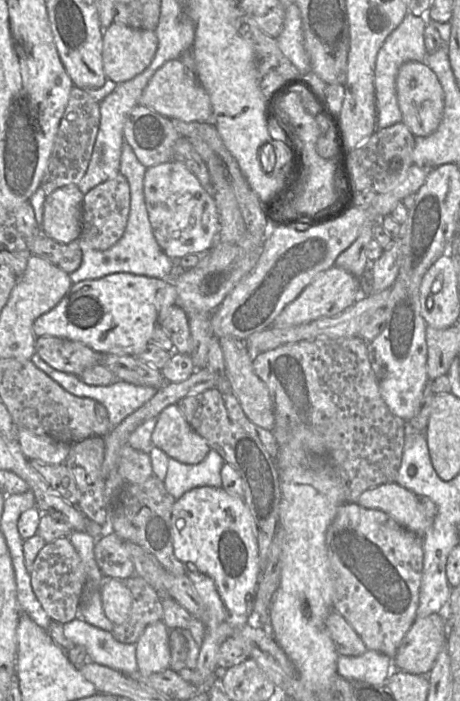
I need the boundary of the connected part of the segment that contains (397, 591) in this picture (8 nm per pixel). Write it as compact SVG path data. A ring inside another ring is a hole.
M343 503L327 529L326 546L334 584L333 610L339 612L353 627L367 650L394 657L416 619L423 570L421 536L381 510L364 508L357 503Z

